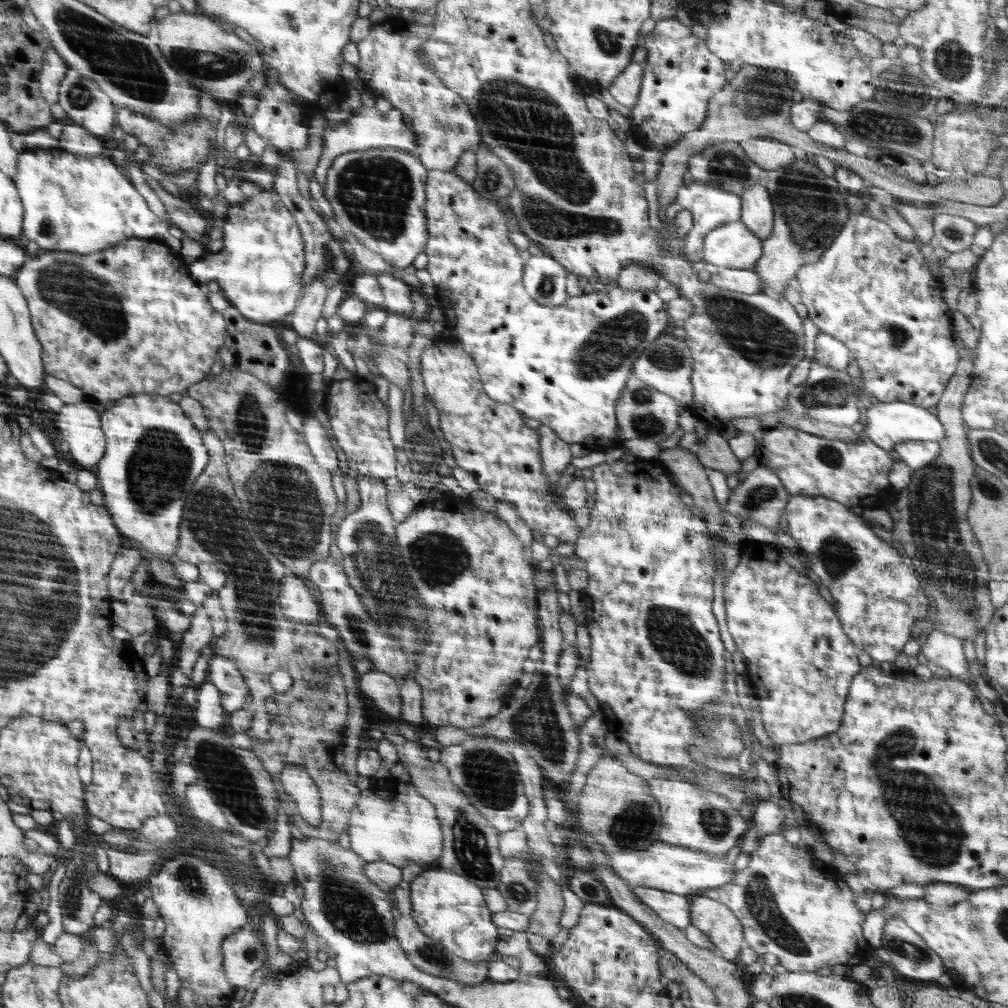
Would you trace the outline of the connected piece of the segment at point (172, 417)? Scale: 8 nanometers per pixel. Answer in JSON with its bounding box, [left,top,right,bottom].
[93,394,208,556]

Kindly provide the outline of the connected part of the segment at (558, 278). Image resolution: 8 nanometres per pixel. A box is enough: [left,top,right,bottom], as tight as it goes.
[523,255,569,306]

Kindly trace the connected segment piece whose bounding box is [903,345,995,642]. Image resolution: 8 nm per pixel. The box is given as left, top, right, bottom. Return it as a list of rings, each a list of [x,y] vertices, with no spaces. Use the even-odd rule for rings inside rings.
[[[966,346],[962,347],[965,348],[964,357],[959,357],[955,373],[936,406],[936,416],[945,430],[945,437],[939,441],[939,455],[928,464],[930,470],[922,470],[922,480],[918,480],[918,486],[912,482],[907,486],[910,490],[910,524],[917,552],[915,559],[904,556],[903,561],[918,573],[923,591],[935,600],[936,622],[930,630],[973,642],[988,626],[995,608],[987,587],[991,579],[989,566],[967,519],[972,502],[969,482],[977,466],[971,457],[968,428],[962,420],[961,407],[975,366]]]

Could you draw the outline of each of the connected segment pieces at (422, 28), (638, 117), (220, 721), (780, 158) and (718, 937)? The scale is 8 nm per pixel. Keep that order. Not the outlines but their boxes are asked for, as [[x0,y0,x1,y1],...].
[[355,17,482,171],[629,16,727,153],[194,678,230,730],[738,137,796,170],[690,894,749,961]]

